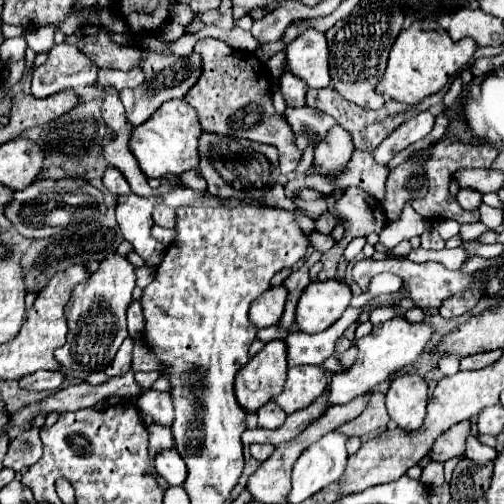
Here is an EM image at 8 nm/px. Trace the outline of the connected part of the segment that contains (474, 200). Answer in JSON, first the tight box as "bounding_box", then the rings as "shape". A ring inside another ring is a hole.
{"bounding_box":[457,188,483,210],"shape":[[[461,188],[459,194],[457,194],[457,202],[459,202],[465,210],[475,210],[475,208],[479,208],[481,198],[483,198],[481,192],[469,190],[469,188]]]}

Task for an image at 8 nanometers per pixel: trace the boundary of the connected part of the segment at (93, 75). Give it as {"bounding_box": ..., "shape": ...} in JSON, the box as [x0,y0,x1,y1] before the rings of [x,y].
{"bounding_box":[31,44,97,98],"shape":[[[55,44],[43,66],[33,70],[31,94],[47,98],[67,88],[83,88],[97,82],[97,66],[85,52],[71,44]]]}

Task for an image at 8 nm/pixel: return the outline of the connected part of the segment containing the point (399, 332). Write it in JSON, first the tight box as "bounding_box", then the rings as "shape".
{"bounding_box":[329,318,433,404],"shape":[[[393,318],[383,324],[373,326],[371,334],[357,340],[359,356],[357,356],[355,364],[351,368],[347,368],[345,372],[333,376],[329,402],[345,404],[345,402],[353,400],[355,396],[373,390],[375,386],[385,382],[393,370],[417,360],[425,352],[425,346],[429,344],[431,334],[433,334],[433,330],[427,324],[409,324],[405,318]]]}

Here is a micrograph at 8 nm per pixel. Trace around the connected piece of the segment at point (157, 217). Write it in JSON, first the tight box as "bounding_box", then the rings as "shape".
{"bounding_box":[152,202,175,228],"shape":[[[157,202],[155,204],[152,217],[155,224],[163,226],[163,228],[173,228],[173,226],[175,226],[175,210],[169,208],[169,206],[167,206],[167,204],[163,204],[163,202]]]}

